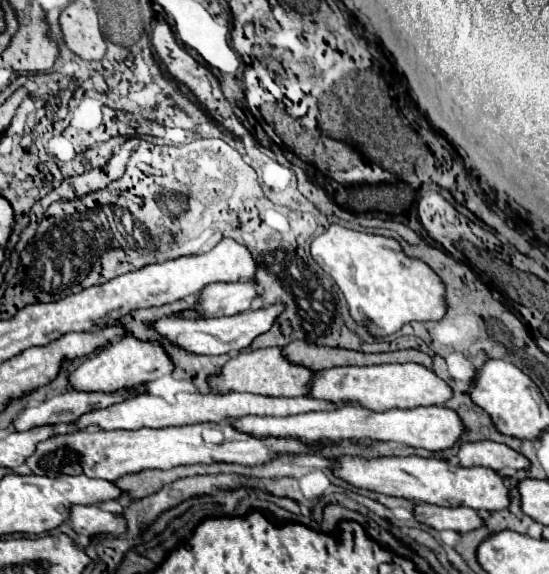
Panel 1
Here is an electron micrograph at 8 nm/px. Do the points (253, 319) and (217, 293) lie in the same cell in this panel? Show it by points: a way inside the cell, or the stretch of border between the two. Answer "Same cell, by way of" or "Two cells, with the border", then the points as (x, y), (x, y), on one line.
Two cells, with the border (175, 315), (175, 317), (180, 318), (203, 320), (204, 318), (208, 319), (215, 317), (234, 316), (234, 314), (245, 312), (246, 310), (250, 309)

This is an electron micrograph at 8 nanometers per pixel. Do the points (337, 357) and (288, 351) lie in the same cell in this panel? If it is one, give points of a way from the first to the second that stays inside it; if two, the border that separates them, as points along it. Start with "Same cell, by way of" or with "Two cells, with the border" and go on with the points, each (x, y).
Same cell, by way of (313, 356)

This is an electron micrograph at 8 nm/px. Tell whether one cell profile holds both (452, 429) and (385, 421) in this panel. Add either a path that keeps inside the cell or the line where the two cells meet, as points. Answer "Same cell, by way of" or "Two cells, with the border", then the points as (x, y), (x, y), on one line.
Same cell, by way of (453, 425)

